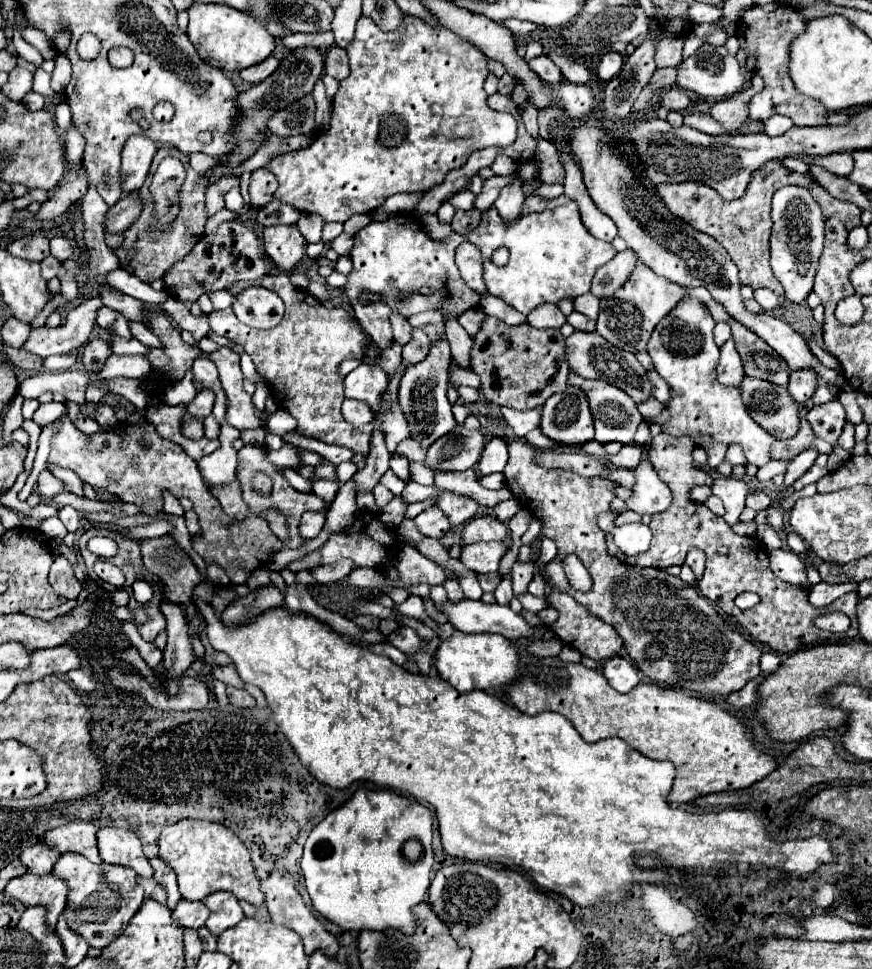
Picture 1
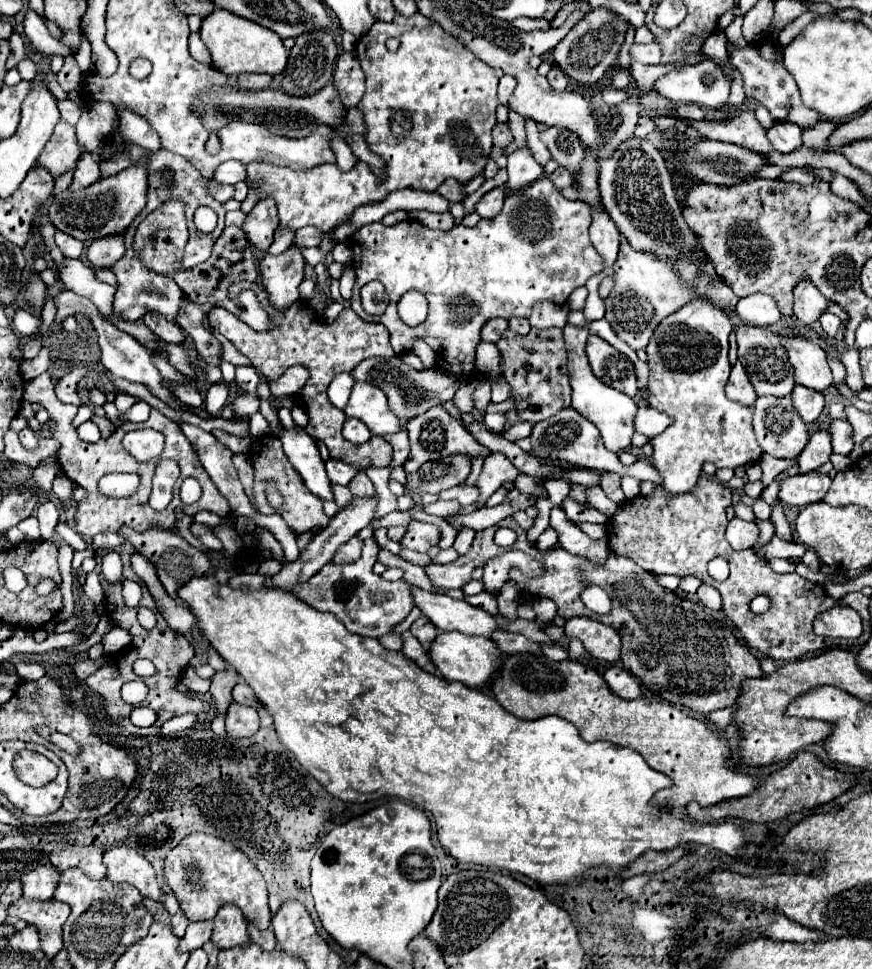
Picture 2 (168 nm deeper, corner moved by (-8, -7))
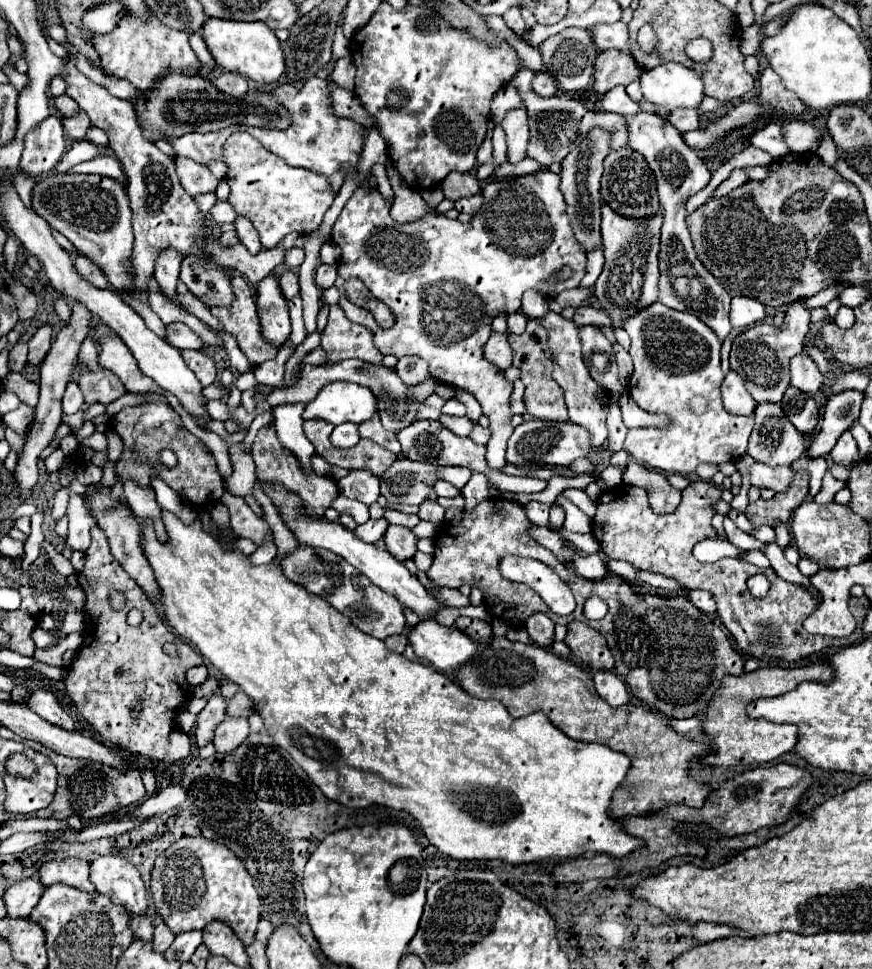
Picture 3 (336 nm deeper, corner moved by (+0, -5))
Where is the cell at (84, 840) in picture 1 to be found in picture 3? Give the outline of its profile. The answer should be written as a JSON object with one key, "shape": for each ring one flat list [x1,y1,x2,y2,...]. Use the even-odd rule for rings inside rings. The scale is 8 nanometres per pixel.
{"shape":[[67,857,67,859,53,859,47,861,39,867,39,879,43,885,53,885,53,883,65,883,77,889,93,891,93,883,89,881,89,863,77,857]]}

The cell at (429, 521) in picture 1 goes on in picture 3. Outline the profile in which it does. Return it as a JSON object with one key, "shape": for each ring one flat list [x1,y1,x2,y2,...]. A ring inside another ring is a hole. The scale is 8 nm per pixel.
{"shape":[[389,525,389,529,385,531,383,535,385,539,385,545,387,545,387,551,395,557,395,559,401,559,401,561,407,561,415,555,417,551,417,537,415,533,409,529,409,527,403,527,403,525]]}

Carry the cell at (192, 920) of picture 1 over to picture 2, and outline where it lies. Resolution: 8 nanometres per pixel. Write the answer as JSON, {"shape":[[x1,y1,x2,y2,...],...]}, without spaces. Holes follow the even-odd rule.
{"shape":[[213,921,189,923,185,937,179,941,179,949,183,953,191,953,193,949,199,949,203,943,211,939,211,931,213,931]]}

